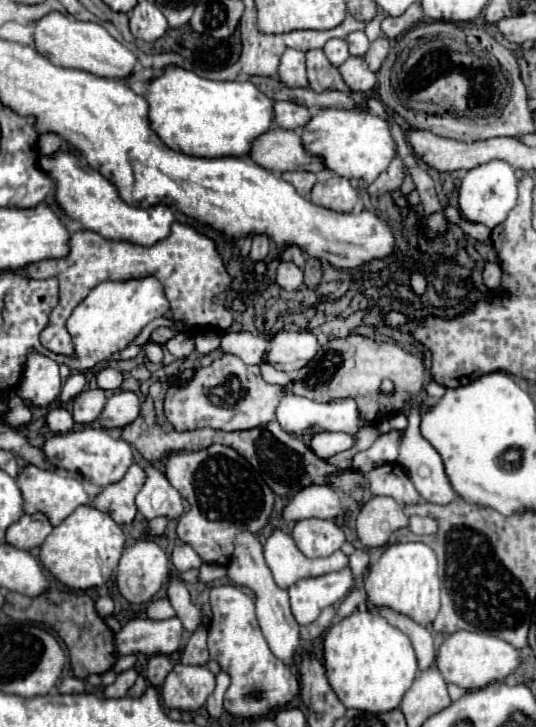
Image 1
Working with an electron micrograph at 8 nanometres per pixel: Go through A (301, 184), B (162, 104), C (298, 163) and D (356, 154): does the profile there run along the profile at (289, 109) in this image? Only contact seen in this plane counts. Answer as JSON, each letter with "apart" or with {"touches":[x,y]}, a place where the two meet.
{"A":"apart","B":{"touches":[274,113]},"C":{"touches":[285,128]},"D":{"touches":[308,121]}}

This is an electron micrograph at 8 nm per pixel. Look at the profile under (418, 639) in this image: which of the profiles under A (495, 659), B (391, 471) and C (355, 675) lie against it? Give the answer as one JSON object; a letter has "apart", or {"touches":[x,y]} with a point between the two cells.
{"A":{"touches":[435,655]},"B":"apart","C":{"touches":[403,633]}}

